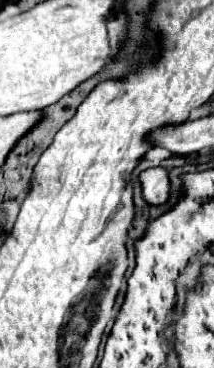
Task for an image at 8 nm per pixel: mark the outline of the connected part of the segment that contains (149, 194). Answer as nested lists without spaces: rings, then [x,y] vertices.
[[[153,167],[141,173],[141,185],[143,185],[143,197],[151,205],[163,205],[167,203],[171,195],[171,181],[167,175],[167,169]]]

